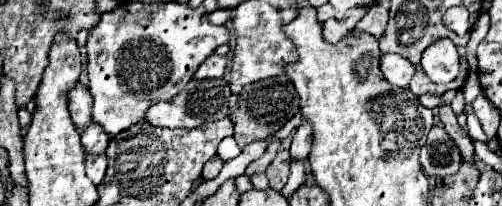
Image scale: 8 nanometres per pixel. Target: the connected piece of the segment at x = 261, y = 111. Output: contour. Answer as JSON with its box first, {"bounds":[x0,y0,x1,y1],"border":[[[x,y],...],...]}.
{"bounds":[230,75,300,147],"border":[[[286,75],[270,77],[264,81],[256,81],[252,85],[246,85],[238,95],[238,109],[230,113],[230,119],[234,123],[234,137],[240,147],[246,147],[252,141],[260,141],[266,137],[272,137],[282,125],[292,119],[300,105],[298,105],[298,93],[292,85],[292,81]]]}

